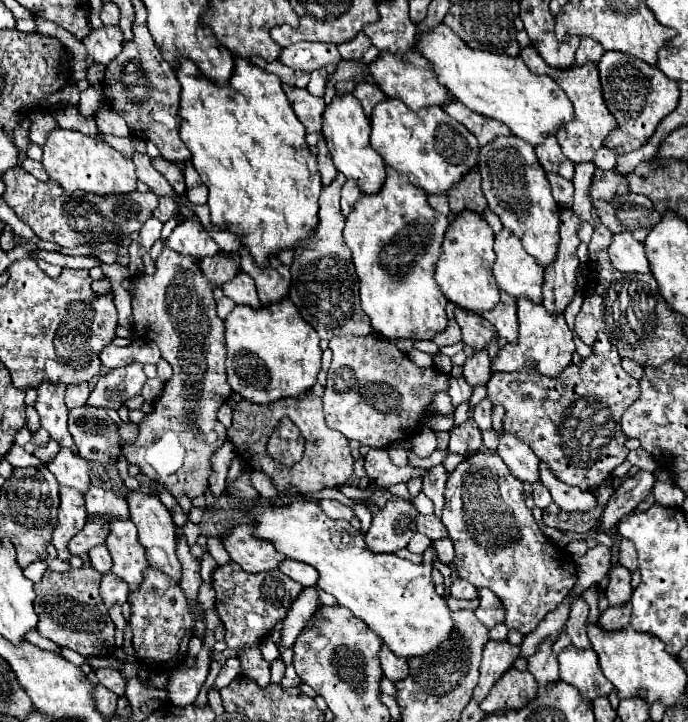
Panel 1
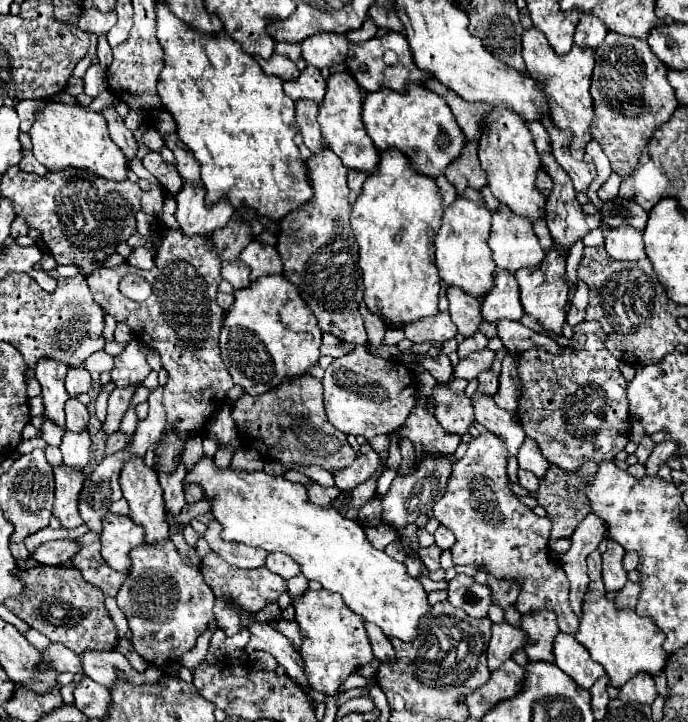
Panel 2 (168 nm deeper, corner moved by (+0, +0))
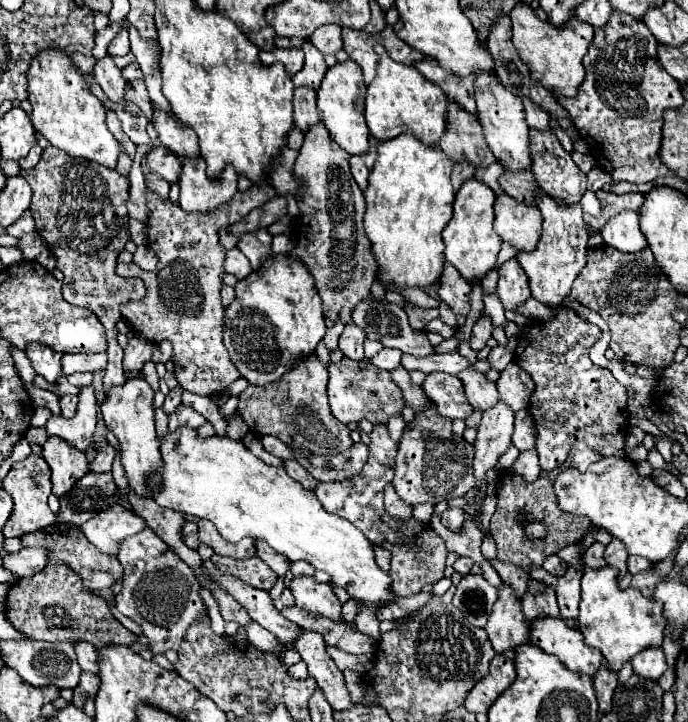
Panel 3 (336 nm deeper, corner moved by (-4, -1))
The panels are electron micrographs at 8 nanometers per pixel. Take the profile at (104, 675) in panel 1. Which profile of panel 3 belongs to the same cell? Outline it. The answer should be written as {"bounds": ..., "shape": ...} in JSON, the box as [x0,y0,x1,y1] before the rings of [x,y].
{"bounds":[74,642,98,672],"shape":[[[76,642],[74,650],[76,650],[78,664],[80,664],[82,670],[98,672],[98,654],[96,654],[96,648],[90,642]]]}

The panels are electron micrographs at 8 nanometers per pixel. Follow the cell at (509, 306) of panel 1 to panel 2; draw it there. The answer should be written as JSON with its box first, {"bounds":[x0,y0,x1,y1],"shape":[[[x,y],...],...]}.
{"bounds":[482,269,524,325],"shape":[[[496,269],[494,273],[494,289],[482,301],[482,317],[484,321],[498,325],[502,319],[520,321],[524,315],[522,303],[518,301],[518,283],[512,273]]]}

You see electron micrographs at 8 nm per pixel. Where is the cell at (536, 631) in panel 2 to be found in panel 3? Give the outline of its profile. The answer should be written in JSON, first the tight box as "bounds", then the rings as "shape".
{"bounds":[522,586,560,624],"shape":[[[546,586],[540,594],[526,590],[522,596],[522,610],[526,616],[526,624],[530,624],[538,616],[560,616],[556,604],[556,590],[552,586]]]}

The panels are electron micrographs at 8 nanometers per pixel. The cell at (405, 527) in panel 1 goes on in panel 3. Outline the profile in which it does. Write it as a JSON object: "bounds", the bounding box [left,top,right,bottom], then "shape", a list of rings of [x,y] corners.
{"bounds":[394,404,488,504],"shape":[[[430,404],[422,412],[416,412],[414,422],[406,424],[396,456],[396,474],[394,474],[394,488],[398,496],[408,504],[418,502],[442,502],[450,496],[450,500],[466,496],[472,488],[480,488],[481,497],[488,495],[488,482],[478,482],[472,470],[474,460],[474,446],[468,444],[462,436],[452,432],[452,420],[438,414],[436,406]]]}

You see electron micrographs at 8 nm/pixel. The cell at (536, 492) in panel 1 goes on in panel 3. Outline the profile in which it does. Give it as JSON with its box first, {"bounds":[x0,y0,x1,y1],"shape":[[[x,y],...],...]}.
{"bounds":[512,450,540,480],"shape":[[[524,450],[520,452],[518,460],[514,462],[512,470],[516,474],[522,474],[526,480],[532,480],[532,478],[538,478],[540,474],[540,464],[538,464],[538,454],[536,450]]]}

